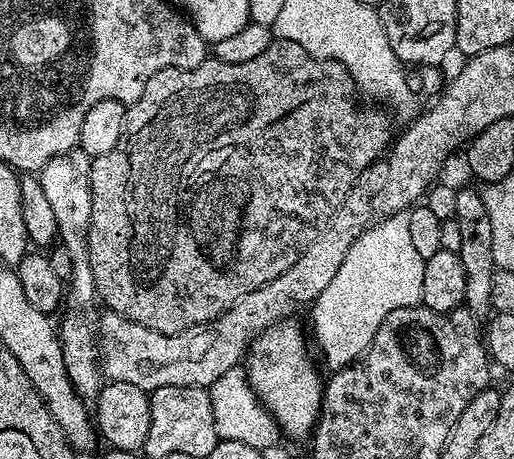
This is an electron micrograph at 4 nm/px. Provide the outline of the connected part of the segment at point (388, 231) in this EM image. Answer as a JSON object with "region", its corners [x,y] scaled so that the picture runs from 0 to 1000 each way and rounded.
{"region":[[[790,464],[749,473],[704,505],[700,521],[677,538],[677,556],[669,556],[669,573],[661,573],[646,617],[623,634],[601,675],[607,743],[615,760],[619,749],[636,806],[656,808],[689,793],[763,678],[821,664],[827,580],[829,562],[813,560],[809,538],[802,538]]]}

